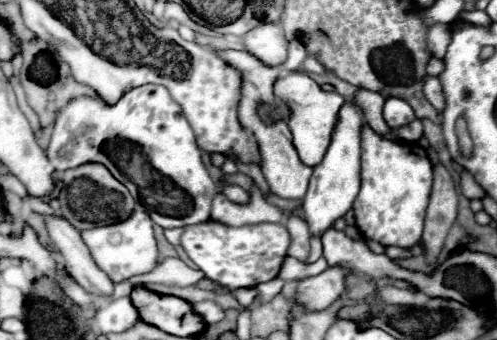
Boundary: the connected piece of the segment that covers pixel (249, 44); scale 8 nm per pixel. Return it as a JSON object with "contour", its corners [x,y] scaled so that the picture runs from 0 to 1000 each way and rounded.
{"contour":[[[565,59],[557,65],[521,65],[489,106],[493,141],[501,159],[521,171],[537,194],[561,194],[577,176],[581,118],[569,100]]]}

